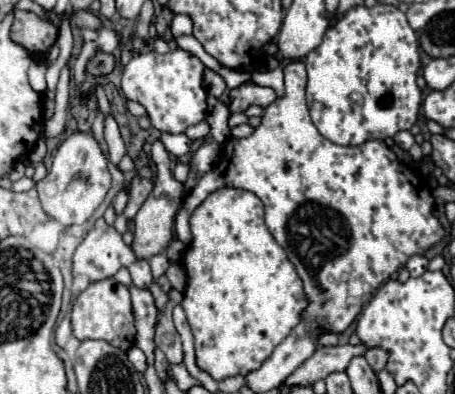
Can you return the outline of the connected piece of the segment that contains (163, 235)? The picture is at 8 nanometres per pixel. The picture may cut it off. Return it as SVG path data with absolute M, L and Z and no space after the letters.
M161 140L153 142L153 150L151 150L151 158L157 164L157 180L155 180L155 188L149 194L149 198L145 200L145 204L139 208L137 216L135 216L135 240L133 240L133 252L137 258L141 260L149 260L155 254L161 254L169 242L173 240L173 224L175 224L175 214L183 204L185 198L185 188L181 182L177 182L169 170L169 152L165 150Z

